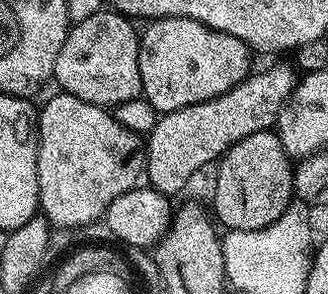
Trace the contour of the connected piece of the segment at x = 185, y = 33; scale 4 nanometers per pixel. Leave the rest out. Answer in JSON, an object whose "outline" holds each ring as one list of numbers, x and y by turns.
{"outline":[[175,16,151,21,147,27,145,32,143,29,139,33,140,90,143,99,157,113,173,112,182,106,218,98,226,94,226,90,241,84,253,67,248,45,230,34,208,28,202,22]]}

